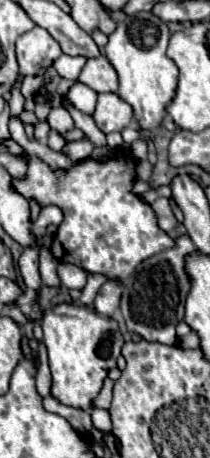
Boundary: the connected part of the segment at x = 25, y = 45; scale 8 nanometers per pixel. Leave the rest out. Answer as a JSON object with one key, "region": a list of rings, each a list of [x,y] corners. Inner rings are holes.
{"region":[[[34,26],[32,30],[24,32],[16,40],[16,56],[20,64],[18,80],[52,66],[60,54],[62,54],[60,44],[44,28]]]}

